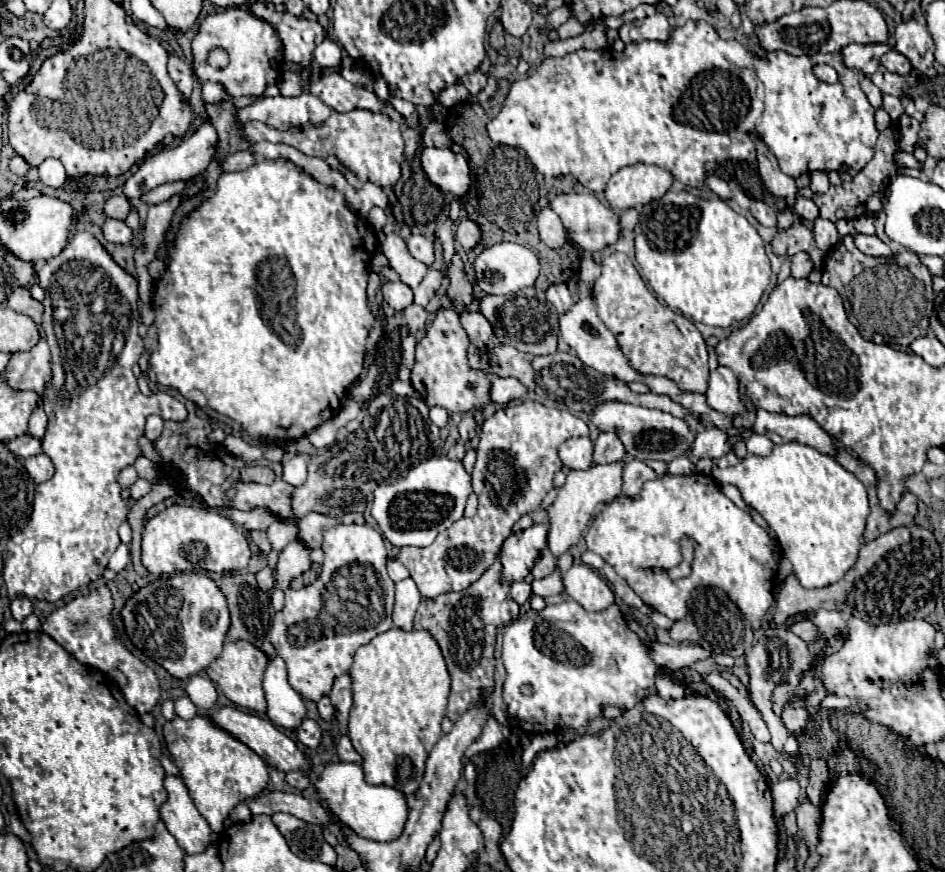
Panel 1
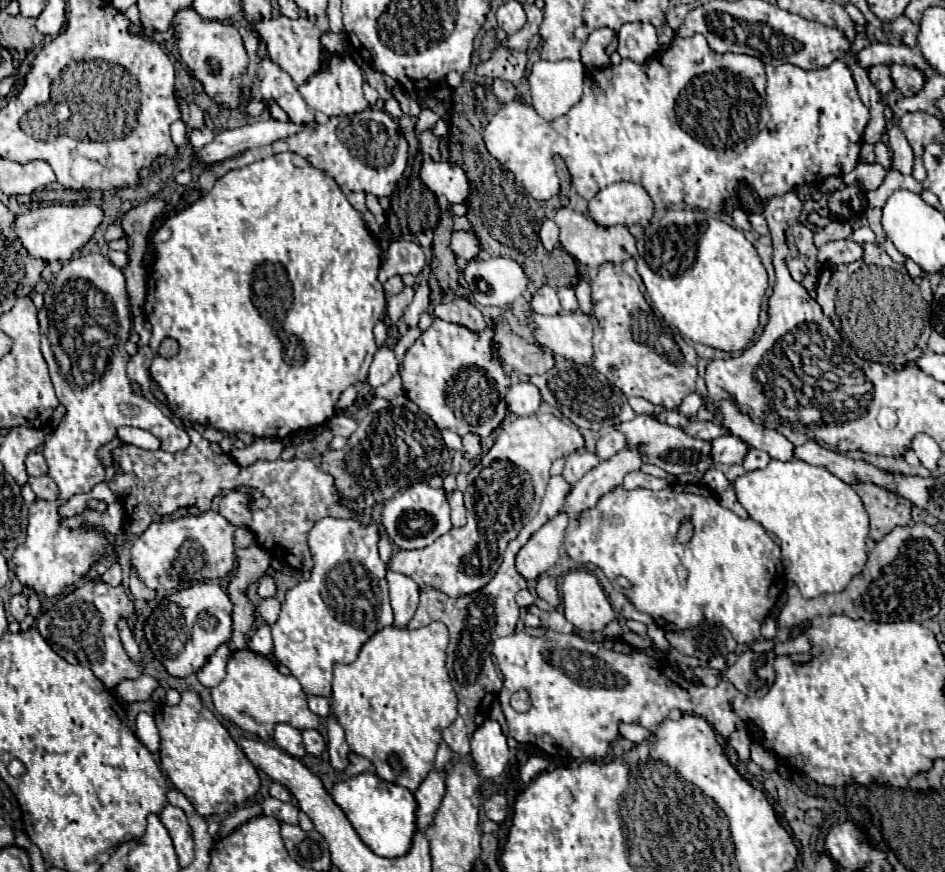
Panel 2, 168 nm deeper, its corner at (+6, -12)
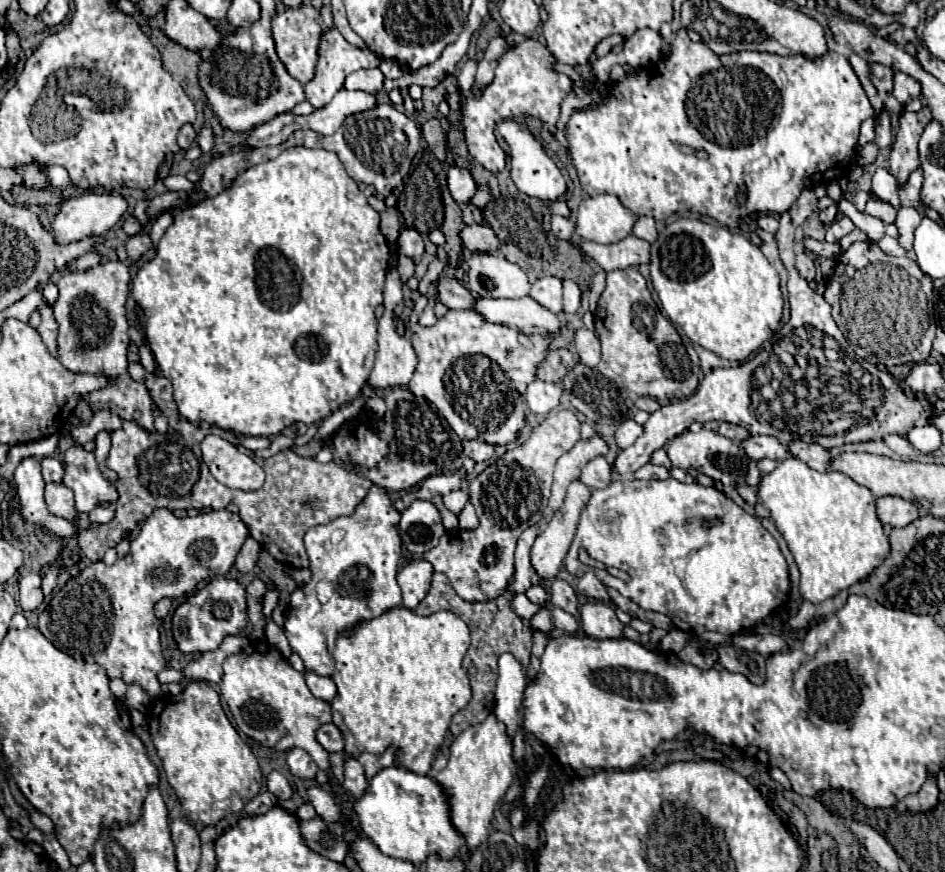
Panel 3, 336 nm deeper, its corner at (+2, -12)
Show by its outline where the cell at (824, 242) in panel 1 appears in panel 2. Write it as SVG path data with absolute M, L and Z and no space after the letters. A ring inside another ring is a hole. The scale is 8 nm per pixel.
M830 220L828 226L824 226L822 232L816 232L814 234L814 242L816 246L822 246L830 240L842 240L842 238L848 238L852 234L852 228L848 222L838 222L838 220Z

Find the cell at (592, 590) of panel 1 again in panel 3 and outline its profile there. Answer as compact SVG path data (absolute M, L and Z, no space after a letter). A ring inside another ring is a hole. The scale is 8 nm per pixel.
M586 602L580 608L580 622L588 636L598 640L620 638L622 624L616 618L616 610L604 602Z

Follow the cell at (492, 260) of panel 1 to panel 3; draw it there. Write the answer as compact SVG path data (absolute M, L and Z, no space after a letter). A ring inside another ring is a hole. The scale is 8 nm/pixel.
M474 252L468 260L468 288L480 298L522 298L530 292L526 272L502 256Z

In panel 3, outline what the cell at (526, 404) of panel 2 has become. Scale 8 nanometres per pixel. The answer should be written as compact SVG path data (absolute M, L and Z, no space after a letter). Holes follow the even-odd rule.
M534 380L526 388L526 404L530 412L538 416L546 416L550 410L554 410L560 404L562 388L558 384L546 384L542 380Z

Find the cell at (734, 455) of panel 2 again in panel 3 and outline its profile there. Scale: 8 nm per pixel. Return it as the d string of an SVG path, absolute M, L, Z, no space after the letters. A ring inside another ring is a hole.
M750 436L742 442L738 442L742 446L742 450L746 452L748 458L752 460L762 460L762 458L770 458L770 460L784 460L788 458L788 450L784 444L780 444L774 436Z

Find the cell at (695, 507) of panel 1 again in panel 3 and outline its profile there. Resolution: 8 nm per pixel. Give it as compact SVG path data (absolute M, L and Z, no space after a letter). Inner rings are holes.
M674 478L648 480L648 482L614 480L610 482L610 486L602 490L594 490L590 496L590 502L586 504L580 516L578 532L564 560L564 566L568 572L582 576L586 572L586 566L578 562L578 548L586 548L588 554L602 566L624 570L630 576L630 580L624 582L614 578L610 572L594 570L596 576L602 580L602 584L616 588L622 596L628 596L630 600L634 600L642 610L666 614L676 628L692 634L704 634L706 630L710 630L710 632L734 636L742 630L750 630L758 626L776 606L788 600L788 586L790 586L788 564L774 536L762 526L762 522L756 516L744 512L720 490L706 488L700 484L682 484ZM706 520L720 520L720 524L704 528ZM690 550L702 552L700 556L696 554L692 594L684 588L682 580L676 576L676 570L674 570L674 560L688 556Z

